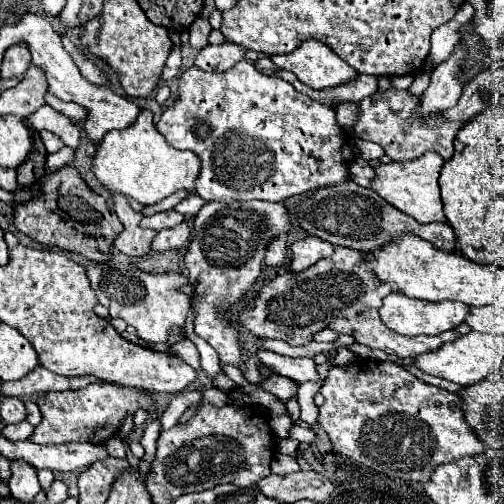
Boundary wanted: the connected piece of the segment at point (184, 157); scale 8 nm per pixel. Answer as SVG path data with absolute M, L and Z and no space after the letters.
M142 109L140 117L128 129L106 133L94 155L92 171L112 193L124 193L128 197L134 197L140 205L150 207L180 189L192 195L194 181L200 175L200 159L192 151L170 147L156 131L152 113Z

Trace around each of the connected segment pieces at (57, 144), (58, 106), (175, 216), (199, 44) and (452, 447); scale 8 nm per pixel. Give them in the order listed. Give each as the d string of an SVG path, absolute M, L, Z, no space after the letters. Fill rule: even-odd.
M40 131L40 139L42 139L44 147L48 149L48 153L54 153L54 151L58 151L58 149L62 149L62 147L64 147L64 143L60 141L60 137L58 137L58 135L54 135L54 133Z
M48 93L46 97L48 97L48 99L46 99L48 105L54 107L56 111L64 113L72 123L84 123L84 121L88 119L88 109L86 109L86 107L82 107L82 105L78 105L78 103L66 103L66 101L60 101L60 99L52 97L50 93Z
M162 211L162 213L156 213L152 217L144 217L140 221L140 227L142 229L154 229L154 231L162 231L162 229L170 229L170 227L176 227L184 221L184 215L176 213L176 211Z
M198 17L192 23L192 27L190 27L190 47L198 49L198 51L208 47L208 35L210 35L210 31L212 31L212 27L210 27L208 19Z
M356 359L350 365L332 367L322 385L322 395L324 405L320 407L318 421L328 433L334 449L354 461L360 461L366 467L372 467L374 471L386 473L388 477L424 483L438 465L466 455L480 455L489 449L484 441L478 439L476 431L466 423L462 409L464 401L460 395L424 383L392 361Z

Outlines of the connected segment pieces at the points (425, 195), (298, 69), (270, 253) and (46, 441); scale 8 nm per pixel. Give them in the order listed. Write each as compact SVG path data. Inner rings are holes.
M424 153L422 157L414 161L404 161L404 163L388 163L388 165L378 165L376 167L376 179L372 181L372 189L380 193L388 203L392 203L396 209L404 211L406 215L414 217L418 223L434 223L434 221L448 221L444 217L444 203L440 197L440 169L444 165L444 159L438 153Z
M314 39L304 41L296 51L288 55L274 55L272 61L278 69L292 71L312 89L344 85L358 77L358 73L332 49L328 49L328 45Z
M278 237L268 245L264 261L268 267L286 267L288 265L288 245L284 237Z
M90 383L84 389L76 391L56 391L56 393L46 393L38 397L38 407L42 411L42 423L34 429L30 441L38 445L62 445L62 443L92 443L92 445L104 445L108 439L116 437L124 419L134 415L138 409L146 409L148 413L156 411L156 401L152 399L150 393L144 393L142 389L128 389L112 383Z

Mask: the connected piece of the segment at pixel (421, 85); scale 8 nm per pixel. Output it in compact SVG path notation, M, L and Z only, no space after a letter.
M426 73L426 75L416 77L416 79L414 79L414 83L412 83L412 87L410 87L410 93L412 93L414 97L420 97L420 95L426 91L428 83L430 83L430 75L428 75L428 73Z

